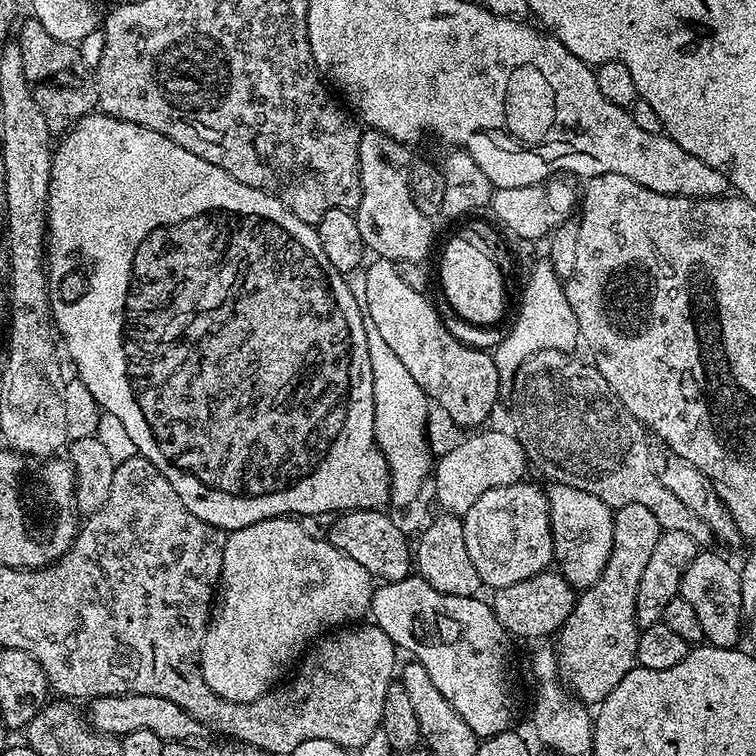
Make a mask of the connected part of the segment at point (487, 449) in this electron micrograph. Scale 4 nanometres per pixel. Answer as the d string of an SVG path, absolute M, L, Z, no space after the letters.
M476 430L465 438L461 444L456 444L444 457L437 459L434 464L434 484L436 480L436 500L441 504L443 511L448 514L462 514L486 494L486 490L498 490L498 486L510 486L519 484L525 479L524 471L529 471L528 456L522 450L520 443L516 441L511 431L484 432L488 430Z

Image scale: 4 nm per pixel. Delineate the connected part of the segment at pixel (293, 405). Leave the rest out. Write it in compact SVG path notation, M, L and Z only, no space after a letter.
M97 110L97 111L95 111L95 112L92 112L92 113L91 113L91 114L89 114L89 115L88 115L88 116L83 116L83 117L82 117L82 118L81 118L81 120L80 120L80 121L79 121L79 122L78 122L78 123L76 123L76 124L73 124L73 125L72 125L72 127L71 127L71 129L70 129L70 131L69 131L69 132L68 132L68 133L67 133L67 134L64 134L64 135L61 135L61 136L60 136L60 137L59 137L59 140L58 140L58 143L57 143L57 144L56 144L56 145L55 145L55 148L54 148L54 151L53 151L53 153L52 153L52 173L51 173L51 174L50 174L50 190L49 190L49 191L48 191L48 231L47 231L47 233L46 233L46 236L47 236L47 240L46 240L46 271L47 271L47 273L48 273L48 297L49 297L49 298L50 298L50 308L51 308L51 312L52 312L52 322L53 322L53 325L54 325L54 327L55 327L55 331L56 331L56 332L57 332L57 333L58 333L58 336L59 336L59 339L60 339L60 340L61 340L61 341L62 341L62 344L63 344L63 340L62 340L62 339L64 339L64 344L65 344L65 346L66 346L66 347L68 347L68 356L69 356L69 358L70 358L70 359L72 359L72 360L73 360L73 362L74 362L74 363L76 363L76 372L75 372L75 375L76 375L76 376L77 376L77 377L78 377L78 378L79 378L79 380L80 380L80 381L82 381L82 382L83 382L83 383L84 383L84 384L85 384L85 386L86 386L86 389L87 389L87 390L90 390L90 394L92 394L92 395L93 395L93 396L94 396L94 398L95 398L95 399L96 399L96 401L97 401L97 403L98 403L98 404L99 404L99 406L100 406L100 408L101 408L101 409L103 409L103 411L104 411L104 412L105 412L105 413L107 413L107 415L108 415L108 412L109 412L109 414L110 414L110 415L112 415L112 416L113 416L113 418L114 418L114 419L116 419L116 420L117 420L117 422L118 422L118 423L120 423L120 424L121 424L121 426L122 426L122 427L124 427L124 432L125 432L125 434L126 434L126 435L128 435L128 440L129 440L129 442L130 442L130 443L132 443L132 444L133 444L133 446L134 446L134 447L136 447L136 448L133 448L133 449L135 449L135 451L136 451L136 452L137 452L137 453L139 453L139 455L141 455L141 456L145 456L145 458L147 458L147 460L148 460L148 461L150 461L150 462L151 462L151 463L152 463L152 464L153 464L153 465L154 465L154 466L158 466L158 470L159 470L159 471L160 471L160 472L161 472L161 474L163 474L163 475L164 475L164 477L165 477L165 478L166 478L166 482L170 482L170 486L174 486L174 490L178 490L178 498L182 498L182 506L186 506L186 510L190 510L190 514L194 514L194 518L202 518L202 522L206 522L206 523L207 523L207 524L209 524L209 525L210 525L210 526L214 526L214 527L215 527L215 528L218 528L218 529L221 529L221 530L223 530L223 531L224 531L224 532L225 532L225 533L230 533L230 532L233 532L233 531L234 531L234 530L238 530L238 529L239 529L239 528L241 528L241 527L242 527L242 526L254 526L254 522L262 522L262 521L263 521L263 520L265 520L265 519L266 519L266 518L274 518L274 517L275 517L275 516L291 516L291 517L293 517L293 518L305 518L305 517L304 517L304 516L324 516L324 515L326 515L326 514L327 514L327 512L332 512L332 513L331 513L331 514L343 514L343 513L346 513L346 512L354 512L354 511L356 511L356 509L358 509L358 508L374 508L374 509L377 509L377 510L380 510L380 509L383 509L383 508L384 508L384 507L385 507L385 505L384 505L384 503L385 503L385 504L386 504L386 505L387 505L387 504L388 504L388 503L389 503L389 500L390 500L390 477L389 477L389 474L388 474L388 463L387 463L387 462L386 462L386 458L385 458L385 457L384 457L384 455L383 455L383 454L382 454L382 450L381 450L381 449L380 449L380 445L379 445L379 444L377 444L377 443L376 443L376 431L375 431L375 430L374 430L374 410L375 410L375 409L376 409L376 407L375 407L375 406L374 406L374 370L370 370L370 350L366 350L366 326L365 326L365 325L364 325L364 318L365 318L365 313L364 313L364 312L363 312L363 311L362 311L362 305L361 305L361 304L360 304L360 303L359 303L359 302L358 302L358 301L356 301L356 299L355 299L355 298L354 298L354 294L350 294L350 286L349 286L349 285L348 285L348 282L347 282L347 279L346 279L346 276L345 276L345 273L343 273L343 272L339 272L339 271L338 271L338 270L334 270L334 266L330 266L330 258L326 258L326 254L325 254L325 252L323 252L323 251L322 251L322 242L321 242L321 241L320 241L320 239L319 239L319 238L318 238L318 234L317 234L317 233L316 233L316 229L315 229L315 227L313 227L313 225L310 225L310 224L307 224L307 223L306 223L306 222L302 222L302 218L298 218L298 217L297 217L297 216L295 216L295 214L294 214L294 213L292 213L292 211L291 211L291 210L290 210L290 209L289 209L289 208L287 208L287 206L285 206L285 204L284 204L284 203L283 203L283 202L281 202L281 200L279 200L279 199L278 199L278 198L274 198L274 197L273 197L273 196L271 196L271 195L270 195L270 194L266 194L266 193L265 193L265 192L263 192L263 191L262 191L262 190L258 190L258 189L257 189L257 188L255 188L255 187L254 187L254 186L246 186L246 185L245 185L245 184L243 184L243 183L242 183L242 182L238 182L238 178L230 178L230 174L226 174L226 173L225 173L225 172L223 172L223 171L222 171L222 170L218 170L218 166L214 166L214 165L213 165L213 164L211 164L211 163L210 163L210 162L206 162L206 161L205 161L205 160L203 160L203 159L202 159L202 158L198 158L198 154L190 154L190 150L182 150L182 146L178 146L178 145L177 145L177 144L176 144L176 143L174 143L174 141L173 141L173 140L171 140L171 139L170 139L170 138L166 138L166 137L165 137L165 136L163 136L163 135L162 135L162 134L158 134L158 133L157 133L157 132L155 132L155 131L154 131L154 130L146 130L146 129L145 129L145 128L143 128L143 127L142 127L142 126L138 126L138 125L137 125L137 124L135 124L135 123L134 123L134 122L122 122L122 121L121 121L121 120L119 120L119 119L118 119L118 118L114 118L114 117L113 117L113 116L107 116L107 115L106 115L106 114L105 114L105 112L101 112L101 111L99 111L99 110Z

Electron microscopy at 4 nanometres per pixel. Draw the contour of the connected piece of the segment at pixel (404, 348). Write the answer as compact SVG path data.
M379 258L373 261L372 265L369 263L363 269L366 278L366 302L363 307L366 315L374 318L374 326L378 326L382 339L390 346L390 350L394 350L402 366L406 366L410 378L418 382L429 401L435 407L437 404L454 423L468 428L464 430L476 430L487 425L484 423L495 410L496 399L502 391L493 353L463 344L444 325L431 299L406 286L398 274L396 261Z

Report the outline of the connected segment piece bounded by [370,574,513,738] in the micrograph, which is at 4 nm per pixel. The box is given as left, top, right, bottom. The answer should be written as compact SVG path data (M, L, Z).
M410 574L406 578L402 578L396 584L389 584L387 582L381 583L379 587L372 593L372 606L370 609L370 616L374 623L382 629L382 631L389 636L392 643L396 645L401 653L409 652L411 659L420 663L426 668L426 672L430 674L430 679L437 686L438 691L442 693L443 698L450 702L450 706L454 708L461 715L461 718L474 734L479 738L487 738L490 736L497 736L503 732L509 731L513 727L512 724L512 696L508 693L508 643L510 637L505 632L502 622L498 622L498 618L494 614L491 603L487 599L480 600L479 595L474 596L455 596L454 594L446 594L434 590L434 586L430 586L430 582L426 582L423 576L419 574Z

